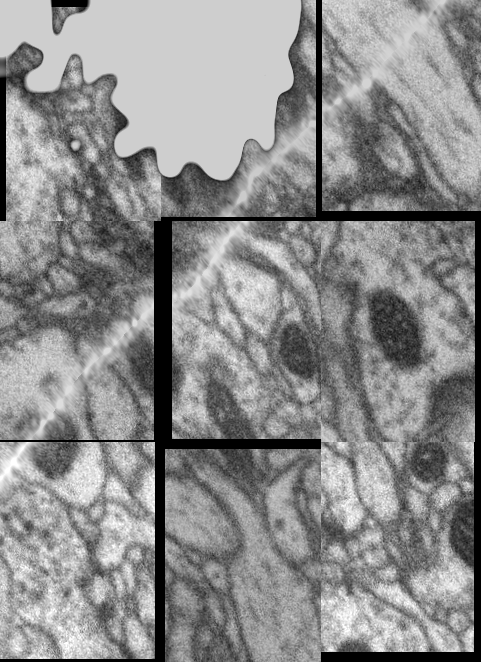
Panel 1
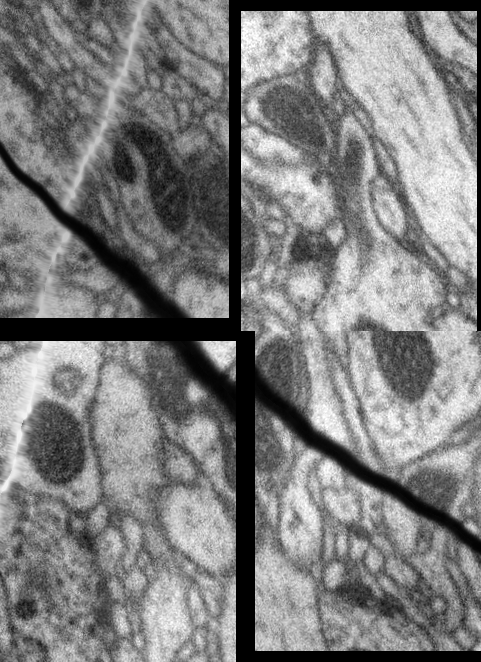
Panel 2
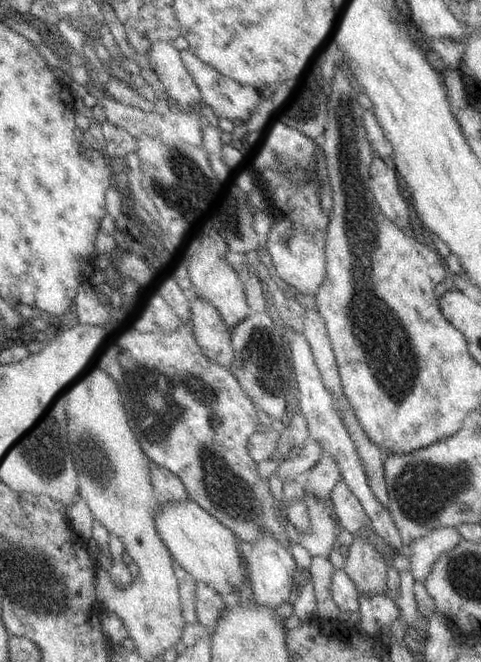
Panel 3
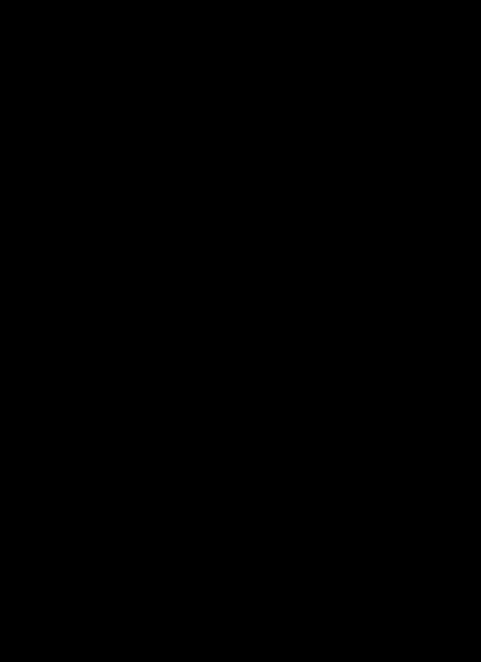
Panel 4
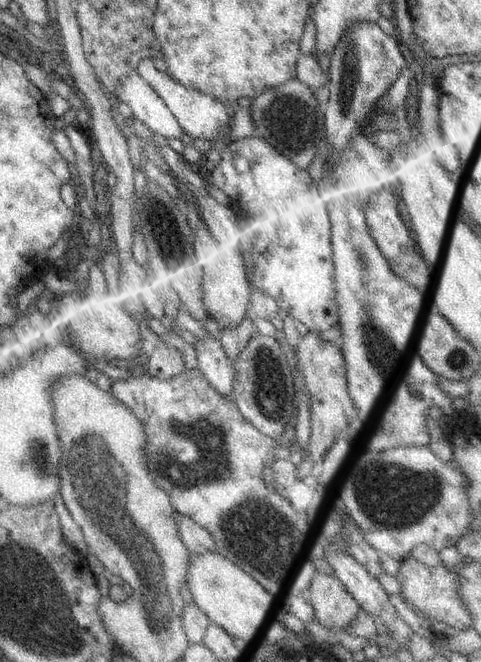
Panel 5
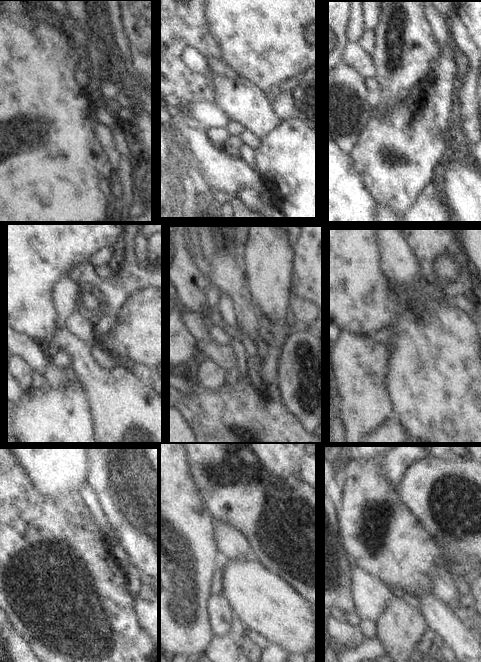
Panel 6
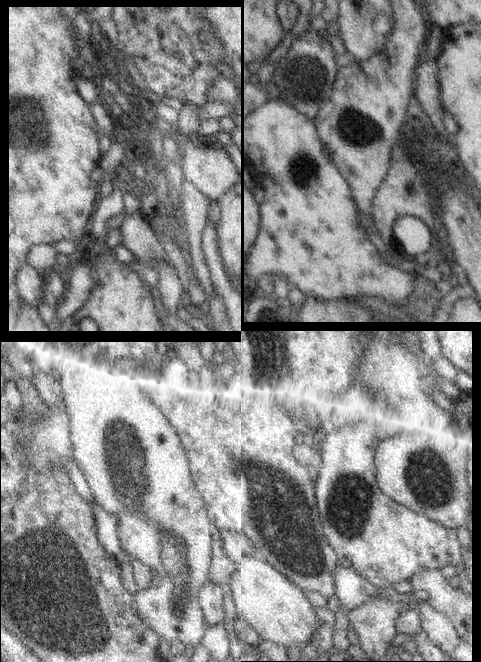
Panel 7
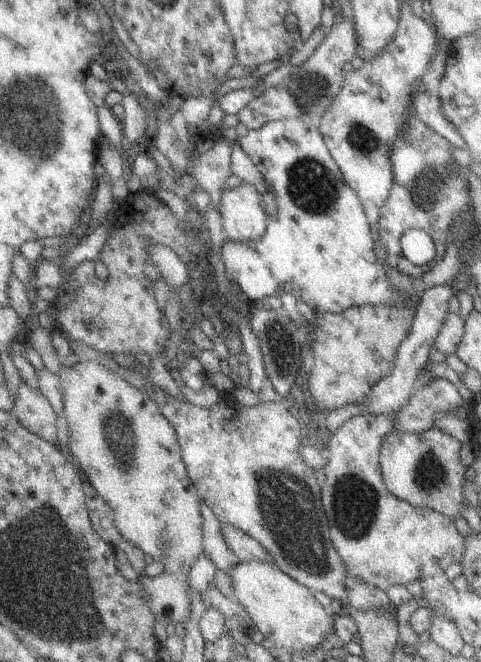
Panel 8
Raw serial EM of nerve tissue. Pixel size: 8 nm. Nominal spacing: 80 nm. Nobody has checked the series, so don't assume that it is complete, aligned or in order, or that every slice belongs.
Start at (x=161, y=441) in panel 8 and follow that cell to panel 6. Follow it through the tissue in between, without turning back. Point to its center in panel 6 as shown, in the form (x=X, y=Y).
(x=136, y=460)

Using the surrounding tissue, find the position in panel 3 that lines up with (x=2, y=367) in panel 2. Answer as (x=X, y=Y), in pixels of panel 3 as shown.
(x=12, y=371)

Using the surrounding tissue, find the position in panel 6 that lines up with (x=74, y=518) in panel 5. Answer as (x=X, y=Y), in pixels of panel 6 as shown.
(x=106, y=520)

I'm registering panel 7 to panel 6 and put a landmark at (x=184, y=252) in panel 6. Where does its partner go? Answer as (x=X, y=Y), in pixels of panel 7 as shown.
(x=152, y=237)

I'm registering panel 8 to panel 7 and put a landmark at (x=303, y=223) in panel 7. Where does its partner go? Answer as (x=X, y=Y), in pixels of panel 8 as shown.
(x=308, y=234)

